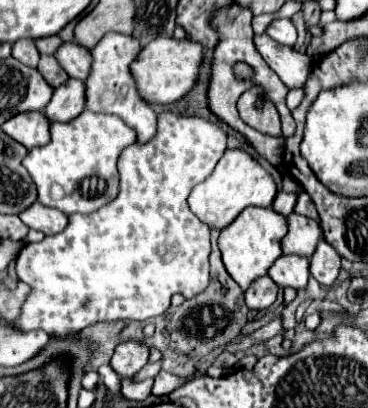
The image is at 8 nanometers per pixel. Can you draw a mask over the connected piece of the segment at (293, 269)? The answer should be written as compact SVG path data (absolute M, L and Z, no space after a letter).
M280 256L268 270L268 276L280 286L280 288L306 288L306 282L310 278L310 262L304 256Z

